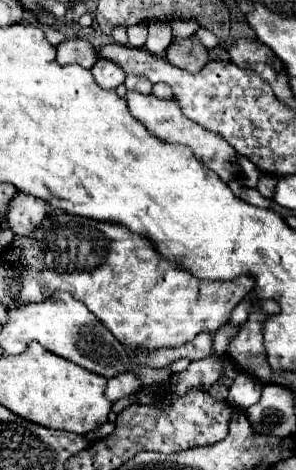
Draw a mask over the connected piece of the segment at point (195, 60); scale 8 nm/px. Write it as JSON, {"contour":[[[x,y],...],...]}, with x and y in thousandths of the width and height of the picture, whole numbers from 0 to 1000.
{"contour":[[[632,79],[611,87],[584,87],[564,109],[557,109],[557,126],[591,138],[611,143],[639,155],[666,155],[686,147],[686,138],[706,130],[699,121],[699,104],[659,83],[659,79]]]}

